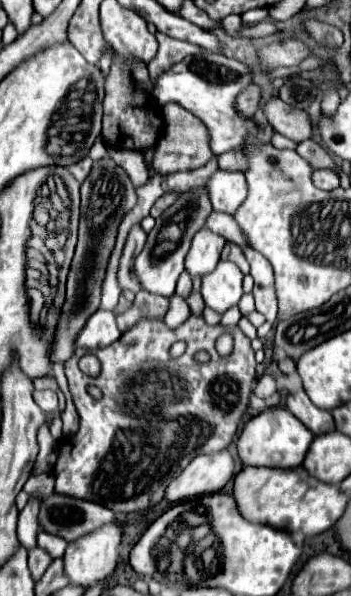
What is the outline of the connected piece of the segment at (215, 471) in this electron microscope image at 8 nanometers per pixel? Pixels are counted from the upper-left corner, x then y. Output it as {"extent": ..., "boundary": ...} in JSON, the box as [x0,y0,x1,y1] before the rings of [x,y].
{"extent":[164,449,234,503],"boundary":[[[228,449],[198,455],[194,461],[166,487],[164,499],[170,503],[190,501],[206,493],[220,491],[234,475],[234,459]]]}

